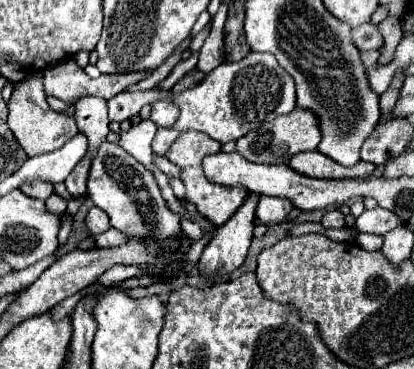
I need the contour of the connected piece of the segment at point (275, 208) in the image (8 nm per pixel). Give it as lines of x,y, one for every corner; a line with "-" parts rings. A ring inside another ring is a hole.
260,196
257,209
255,209
255,217
263,223
263,225
279,225
285,223
289,217
289,211
294,206
288,199
272,196

